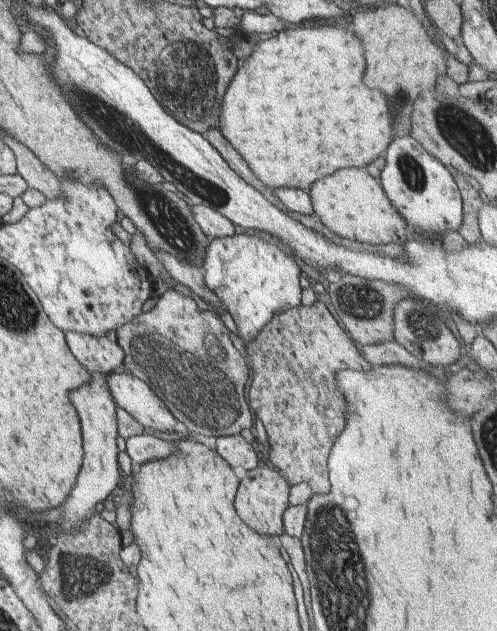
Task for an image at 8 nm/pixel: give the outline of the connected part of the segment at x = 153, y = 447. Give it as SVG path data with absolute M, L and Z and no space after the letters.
M152 434L136 435L126 440L126 452L135 467L151 460L160 460L173 453L176 448L170 442Z

